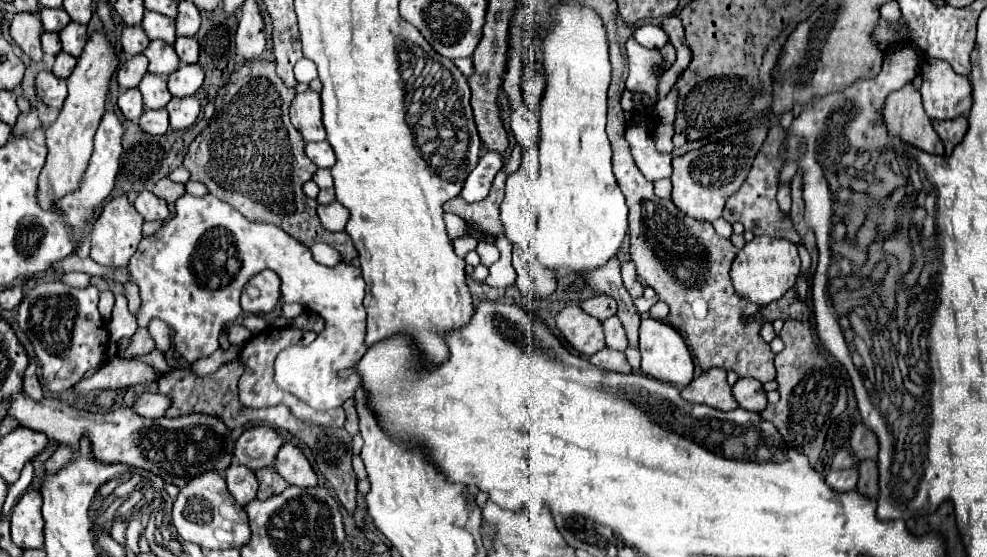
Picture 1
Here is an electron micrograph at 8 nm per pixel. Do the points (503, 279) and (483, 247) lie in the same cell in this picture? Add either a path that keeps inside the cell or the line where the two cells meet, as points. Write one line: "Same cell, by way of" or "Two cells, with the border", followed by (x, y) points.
Two cells, with the border (489, 268), (494, 263), (496, 263), (496, 261), (498, 261), (498, 259), (500, 258), (499, 249), (496, 247), (495, 244)

